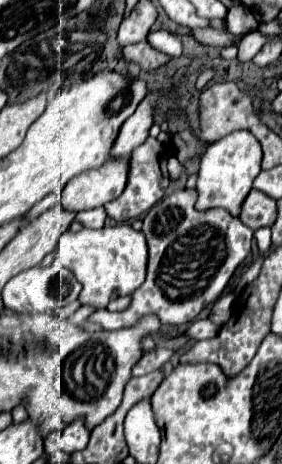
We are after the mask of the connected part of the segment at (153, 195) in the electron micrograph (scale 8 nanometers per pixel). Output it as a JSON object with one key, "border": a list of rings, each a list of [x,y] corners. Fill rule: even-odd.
{"border":[[[146,138],[146,142],[132,152],[126,190],[116,200],[112,200],[112,202],[108,202],[104,206],[112,220],[116,220],[116,222],[134,220],[140,214],[148,212],[156,202],[160,202],[164,198],[164,192],[166,192],[168,182],[170,182],[168,180],[168,172],[166,172],[166,160],[168,160],[166,146],[160,144],[156,138]]]}

